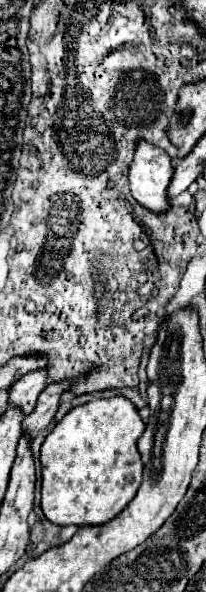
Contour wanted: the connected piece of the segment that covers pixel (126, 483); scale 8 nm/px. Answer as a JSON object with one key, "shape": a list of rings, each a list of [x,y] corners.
{"shape":[[[125,397],[93,399],[85,405],[71,409],[41,445],[41,509],[47,521],[55,525],[103,525],[117,517],[127,503],[135,497],[141,479],[141,461],[135,443],[143,433],[143,419]]]}

